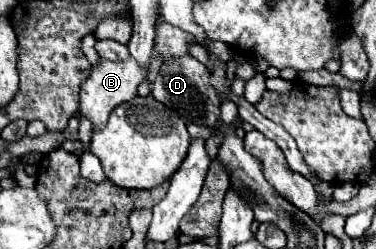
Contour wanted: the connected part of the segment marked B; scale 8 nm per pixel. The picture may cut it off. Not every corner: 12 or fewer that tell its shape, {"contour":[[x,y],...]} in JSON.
{"contour":[[101,60],[83,82],[77,116],[101,128],[137,96],[149,64]]}

